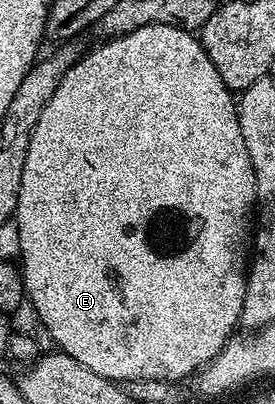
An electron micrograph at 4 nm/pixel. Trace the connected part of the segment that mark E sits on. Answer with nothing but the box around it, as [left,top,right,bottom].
[16,24,258,382]

